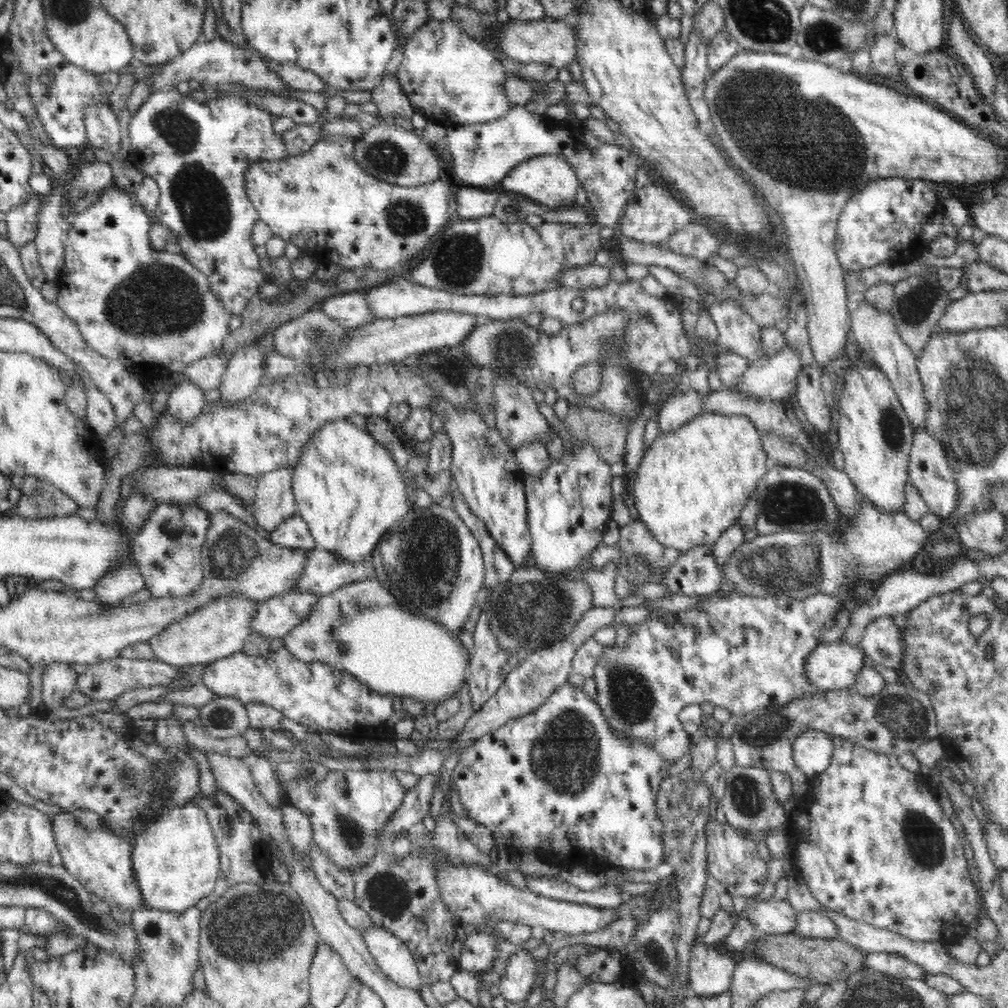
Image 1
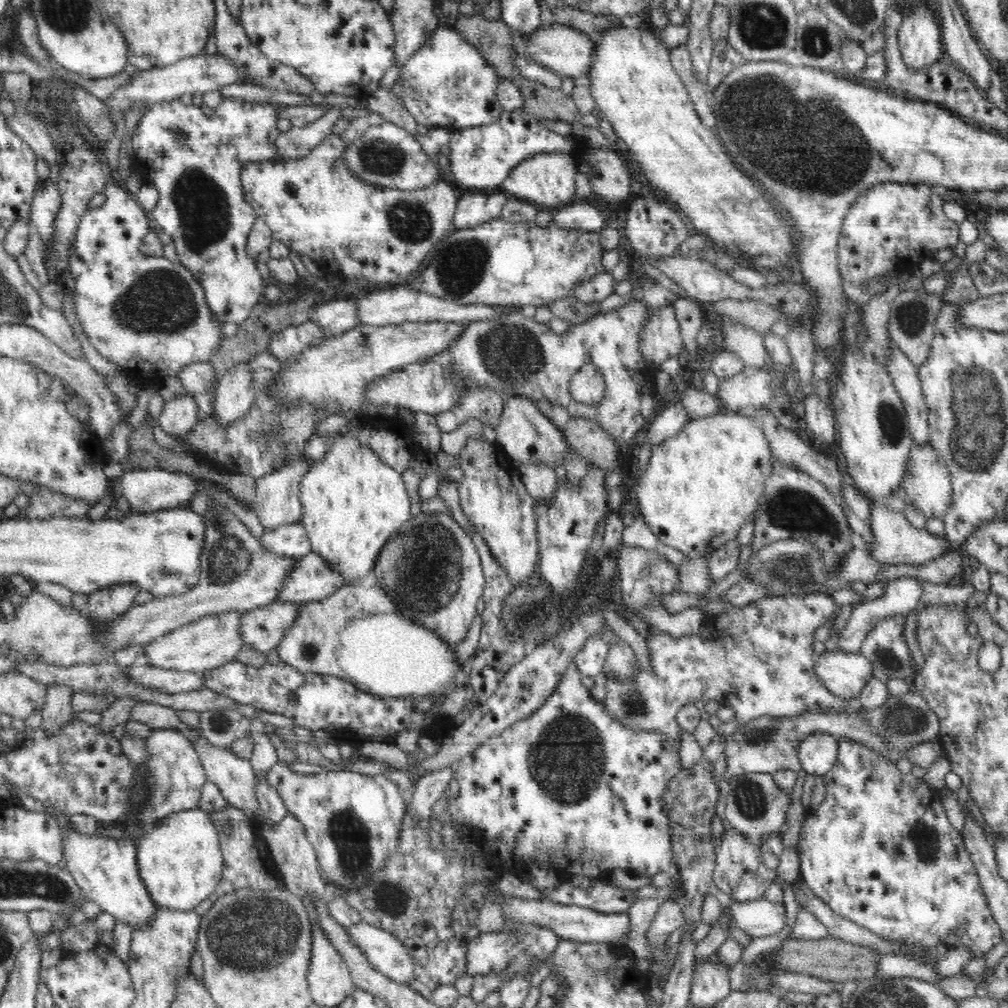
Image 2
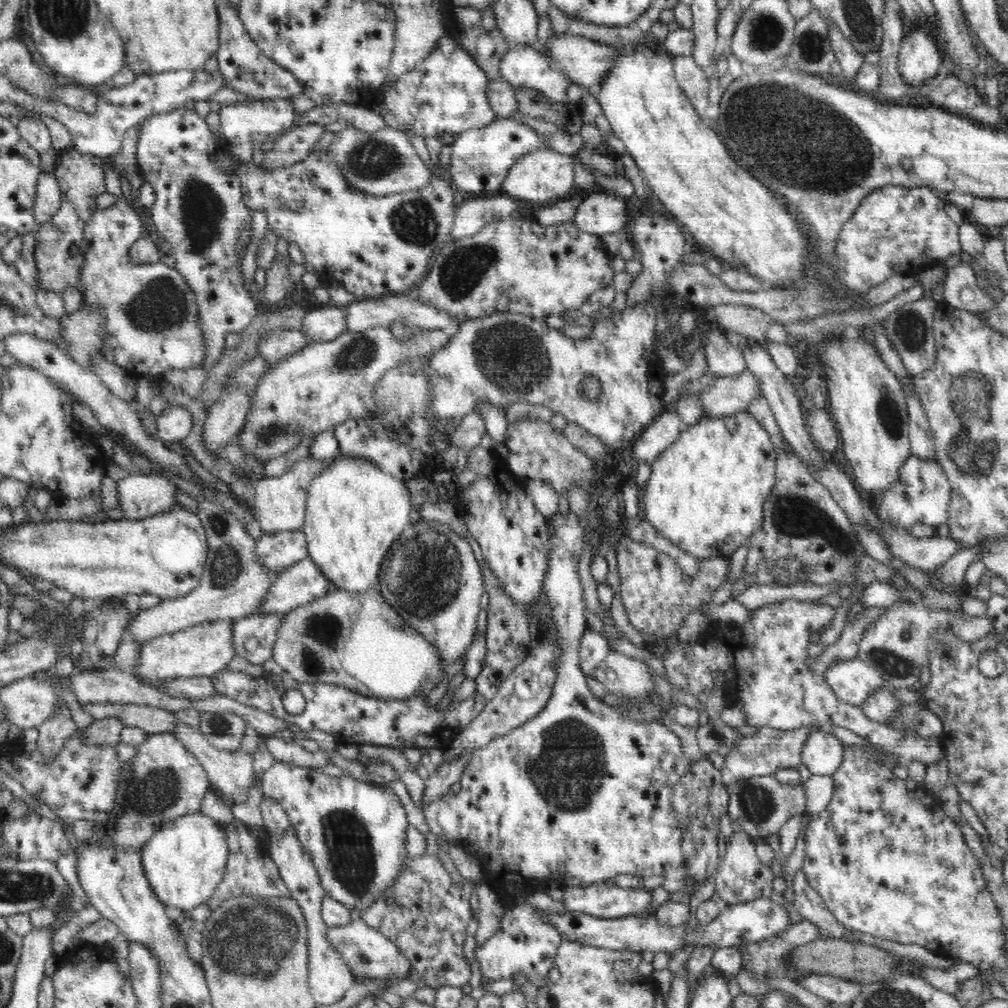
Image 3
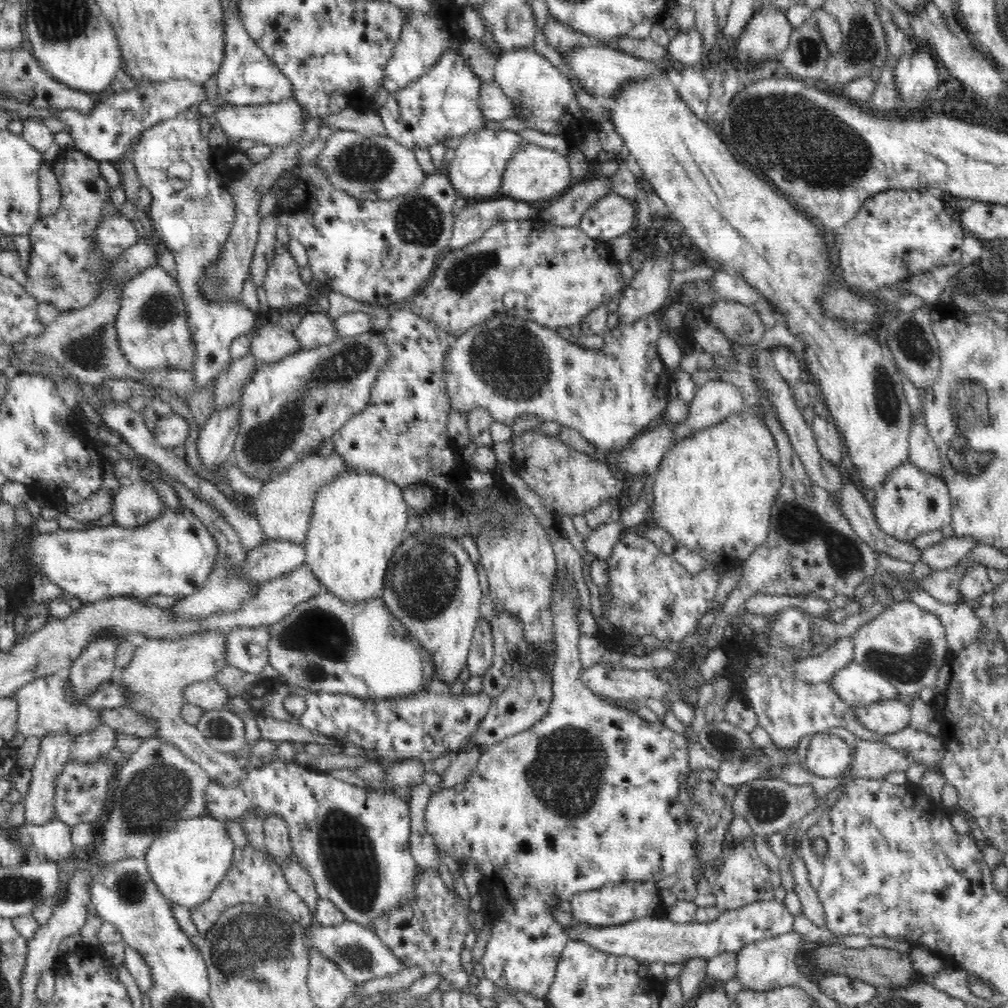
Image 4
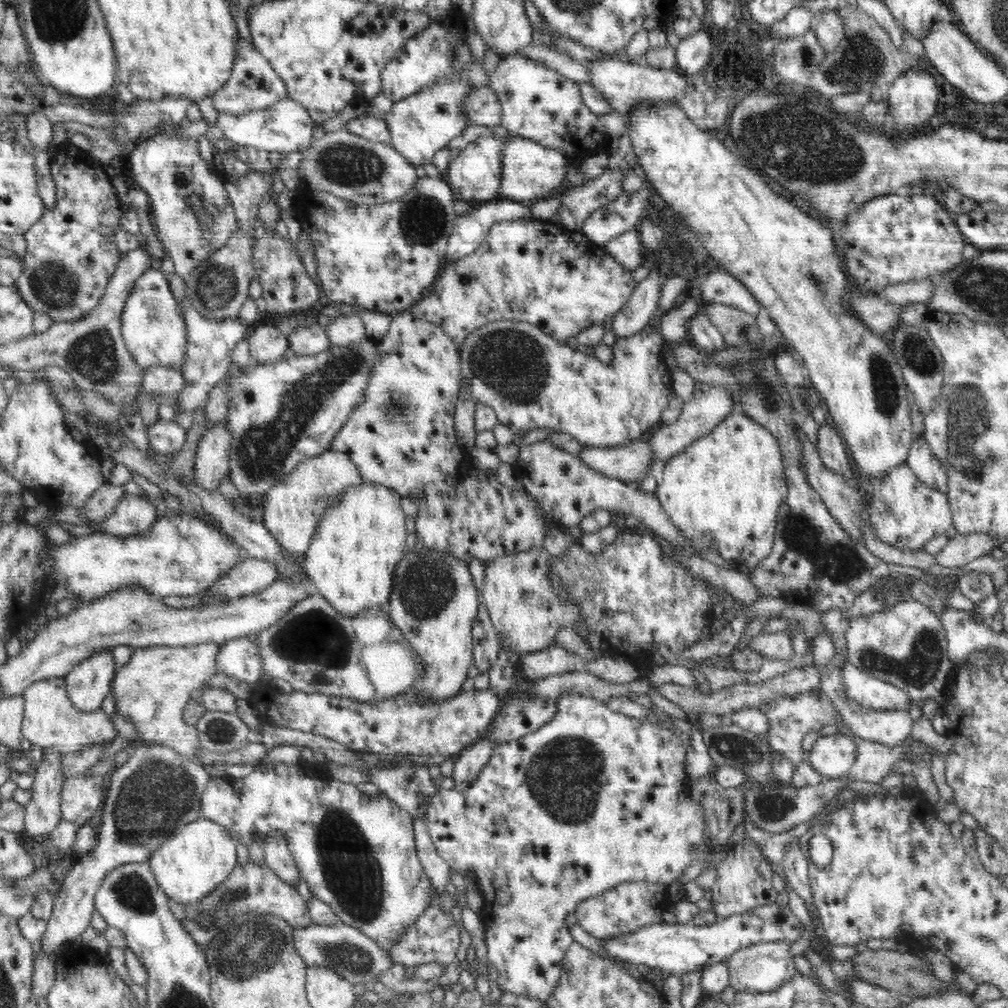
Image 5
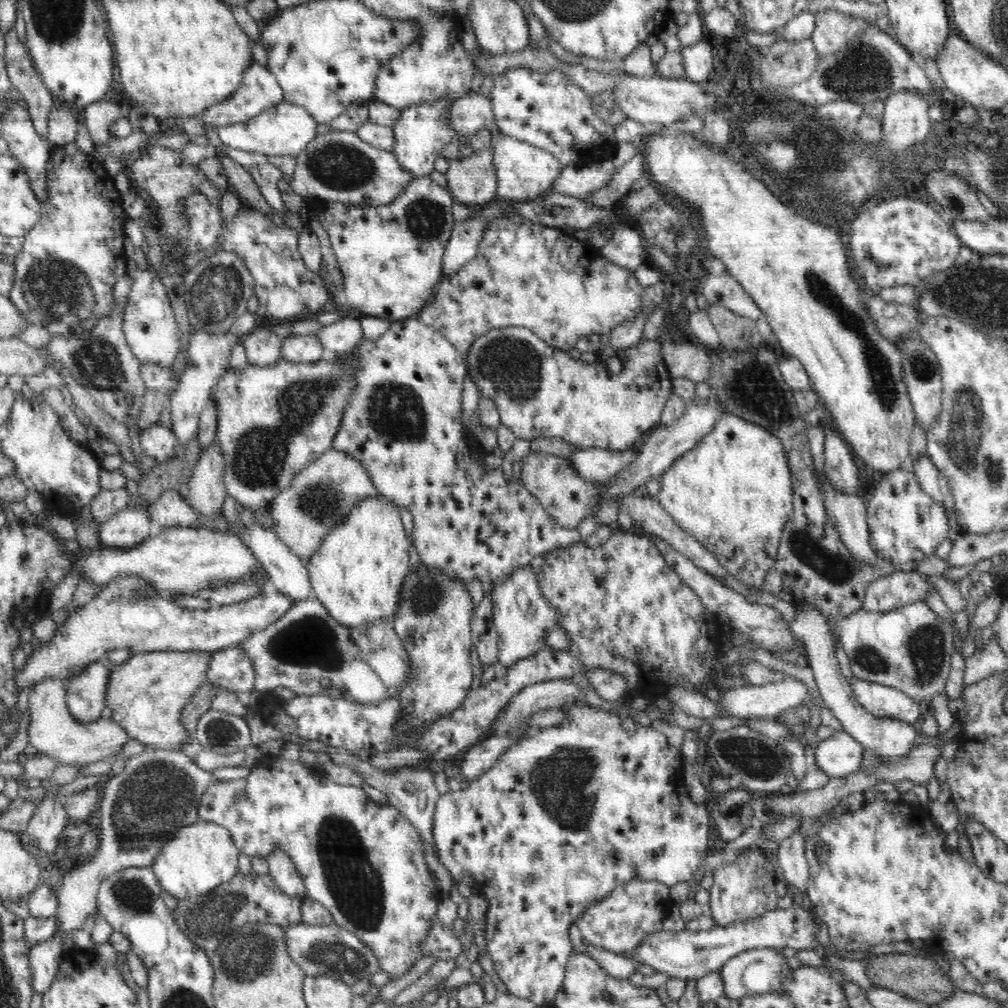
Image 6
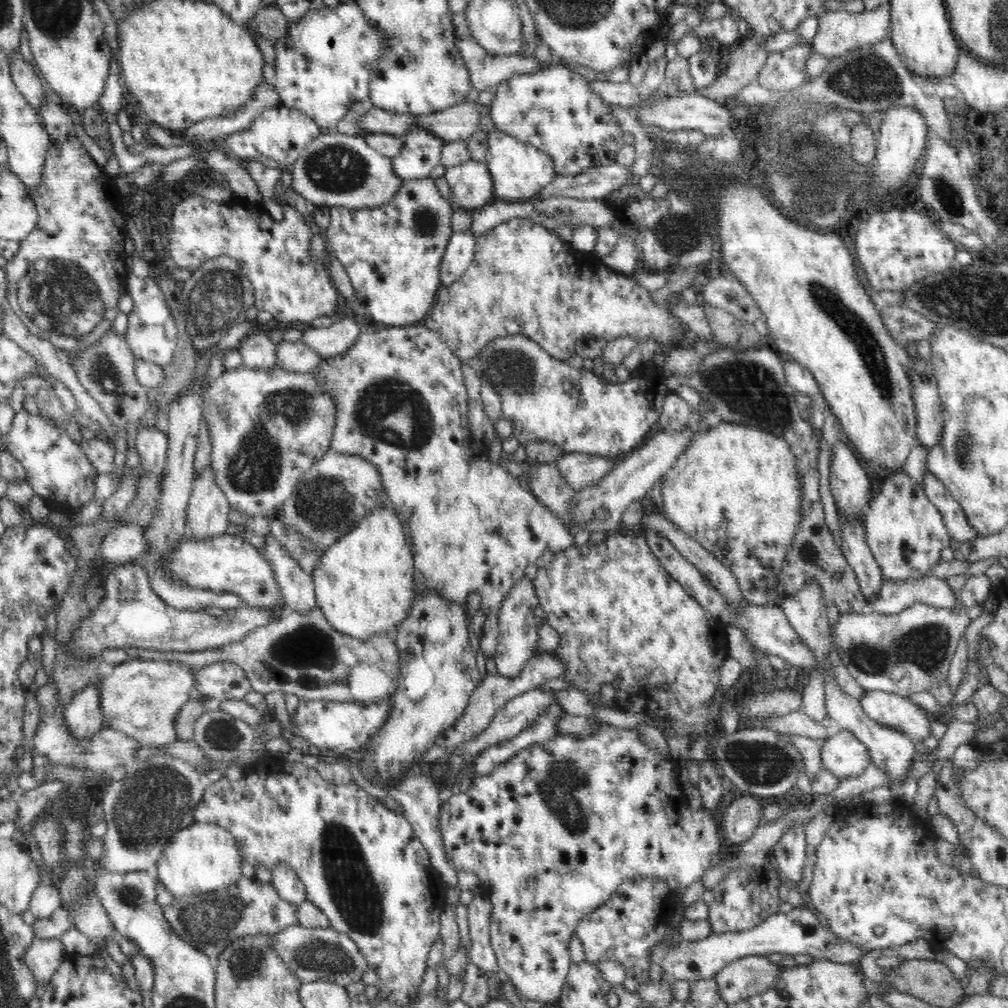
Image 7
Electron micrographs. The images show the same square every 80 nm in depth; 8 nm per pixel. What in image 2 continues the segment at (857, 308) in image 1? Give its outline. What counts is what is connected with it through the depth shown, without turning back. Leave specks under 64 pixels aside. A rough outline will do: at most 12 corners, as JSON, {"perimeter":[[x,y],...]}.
{"perimeter":[[894,343],[885,368],[914,444],[930,443],[918,369]]}

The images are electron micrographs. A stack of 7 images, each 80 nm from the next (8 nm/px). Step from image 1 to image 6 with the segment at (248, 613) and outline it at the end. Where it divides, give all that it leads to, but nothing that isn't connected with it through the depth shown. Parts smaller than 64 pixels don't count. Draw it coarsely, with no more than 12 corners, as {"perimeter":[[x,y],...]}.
{"perimeter":[[213,652],[133,653],[108,678],[112,719],[179,752],[182,709]]}

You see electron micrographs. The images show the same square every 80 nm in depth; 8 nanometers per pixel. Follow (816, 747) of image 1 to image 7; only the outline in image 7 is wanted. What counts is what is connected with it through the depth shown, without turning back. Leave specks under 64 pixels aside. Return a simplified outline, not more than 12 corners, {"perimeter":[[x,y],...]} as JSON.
{"perimeter":[[841,729],[821,743],[821,766],[840,778],[871,764],[866,745]]}

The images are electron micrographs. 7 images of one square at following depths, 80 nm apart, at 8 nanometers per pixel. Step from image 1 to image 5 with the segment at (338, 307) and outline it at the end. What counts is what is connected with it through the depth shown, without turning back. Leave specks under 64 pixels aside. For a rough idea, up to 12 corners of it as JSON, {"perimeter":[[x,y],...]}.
{"perimeter":[[299,326],[288,336],[296,356],[330,349],[327,328]]}

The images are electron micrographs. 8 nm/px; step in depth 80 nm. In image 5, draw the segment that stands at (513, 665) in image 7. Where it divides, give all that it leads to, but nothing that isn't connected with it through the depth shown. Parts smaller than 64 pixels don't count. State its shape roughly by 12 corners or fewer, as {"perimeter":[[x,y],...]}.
{"perimeter":[[544,545],[485,564],[480,602],[502,649],[533,653],[586,634],[560,606]]}

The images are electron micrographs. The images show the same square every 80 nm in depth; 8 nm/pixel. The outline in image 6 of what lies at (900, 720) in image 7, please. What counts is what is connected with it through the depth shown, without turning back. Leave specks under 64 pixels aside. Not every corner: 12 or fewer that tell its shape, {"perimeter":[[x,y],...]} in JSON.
{"perimeter":[[854,675],[856,700],[876,717],[912,725],[925,705],[890,686]]}

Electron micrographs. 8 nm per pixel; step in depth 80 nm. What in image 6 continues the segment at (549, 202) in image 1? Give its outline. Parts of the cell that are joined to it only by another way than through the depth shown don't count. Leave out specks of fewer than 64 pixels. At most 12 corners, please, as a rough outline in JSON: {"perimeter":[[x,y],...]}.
{"perimeter":[[500,134],[492,140],[500,200],[545,196],[557,156]]}

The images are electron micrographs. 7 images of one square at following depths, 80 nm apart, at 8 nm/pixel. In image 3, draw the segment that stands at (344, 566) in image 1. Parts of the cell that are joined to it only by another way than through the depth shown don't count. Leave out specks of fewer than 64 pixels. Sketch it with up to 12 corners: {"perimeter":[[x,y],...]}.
{"perimeter":[[308,556],[275,577],[254,613],[286,614],[332,581]]}

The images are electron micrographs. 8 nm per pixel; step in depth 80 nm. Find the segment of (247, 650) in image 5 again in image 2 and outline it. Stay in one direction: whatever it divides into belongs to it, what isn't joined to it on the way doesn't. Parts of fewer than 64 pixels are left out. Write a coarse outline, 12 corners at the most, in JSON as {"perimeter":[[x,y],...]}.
{"perimeter":[[278,602],[244,613],[244,645],[268,653],[302,605]]}

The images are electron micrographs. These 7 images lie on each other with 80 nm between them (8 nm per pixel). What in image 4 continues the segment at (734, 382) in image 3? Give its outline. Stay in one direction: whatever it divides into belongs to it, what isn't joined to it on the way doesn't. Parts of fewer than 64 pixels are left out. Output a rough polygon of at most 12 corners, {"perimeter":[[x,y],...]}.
{"perimeter":[[716,380],[700,386],[676,423],[674,444],[740,413],[743,392]]}

